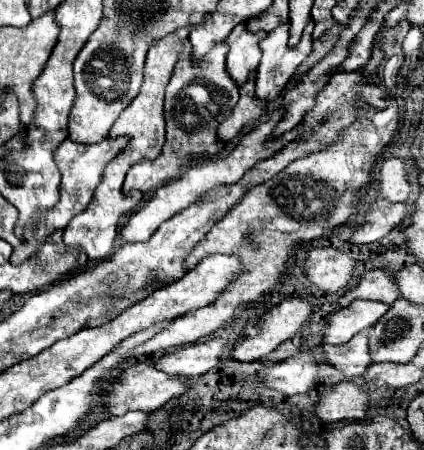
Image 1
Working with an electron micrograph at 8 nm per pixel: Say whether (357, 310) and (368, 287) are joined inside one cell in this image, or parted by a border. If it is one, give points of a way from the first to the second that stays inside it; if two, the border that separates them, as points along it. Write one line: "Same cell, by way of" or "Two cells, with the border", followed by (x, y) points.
Two cells, with the border (341, 307), (347, 307), (356, 299), (381, 301), (389, 306)

